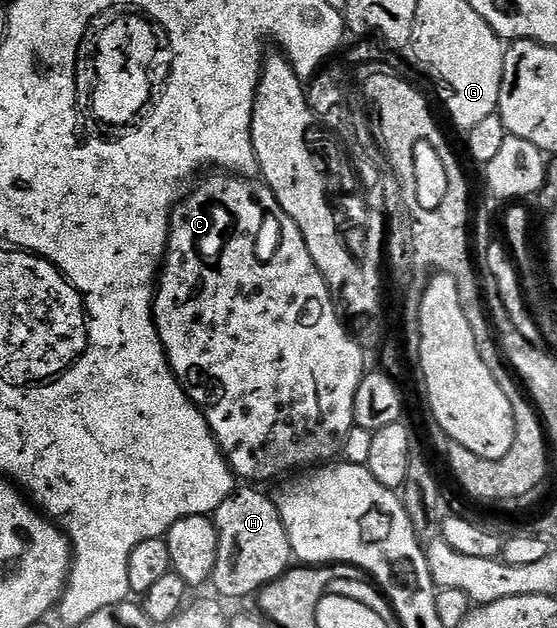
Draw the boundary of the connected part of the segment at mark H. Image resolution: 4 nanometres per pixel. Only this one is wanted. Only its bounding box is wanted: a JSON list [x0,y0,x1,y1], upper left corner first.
[212,486,294,596]

